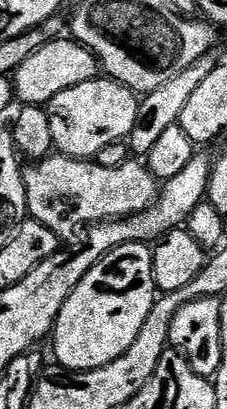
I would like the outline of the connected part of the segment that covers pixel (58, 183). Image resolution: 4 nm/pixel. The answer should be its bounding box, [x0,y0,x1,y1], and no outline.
[22,152,160,240]

